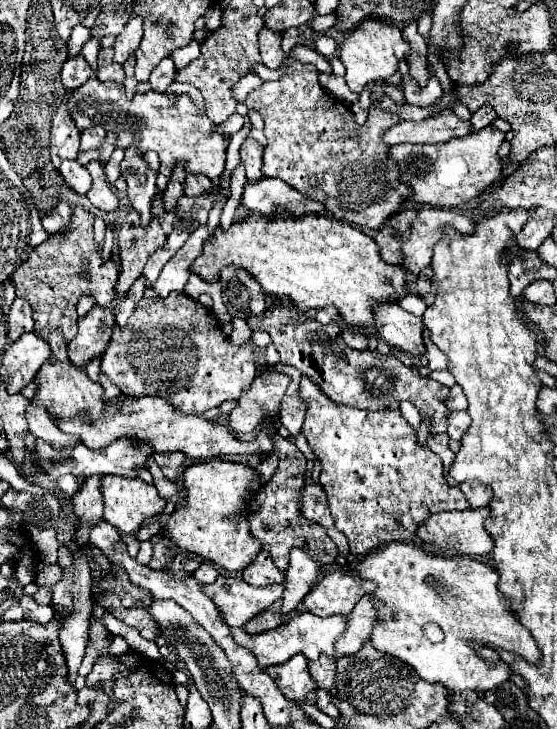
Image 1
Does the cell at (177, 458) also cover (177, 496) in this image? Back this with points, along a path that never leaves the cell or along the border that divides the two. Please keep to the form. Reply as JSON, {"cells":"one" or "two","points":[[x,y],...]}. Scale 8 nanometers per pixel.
{"cells":"two","points":[[153,456],[155,458],[155,461],[157,462],[157,465],[161,468],[163,475],[165,475],[167,479],[177,482]]}

